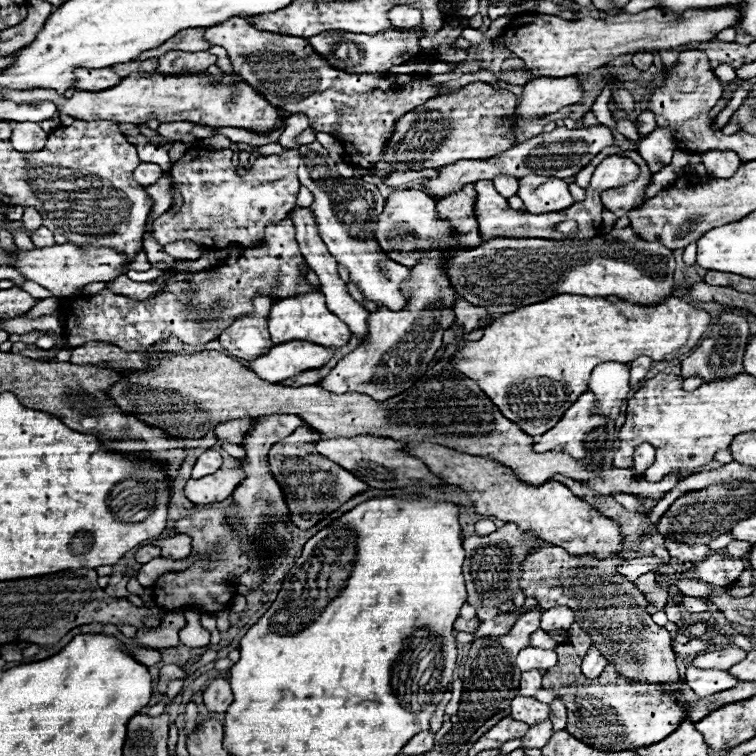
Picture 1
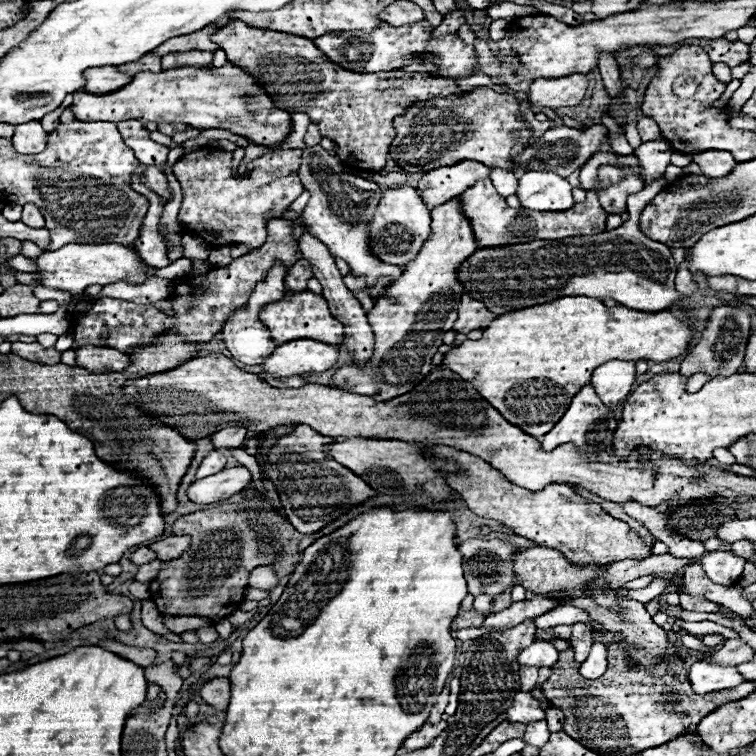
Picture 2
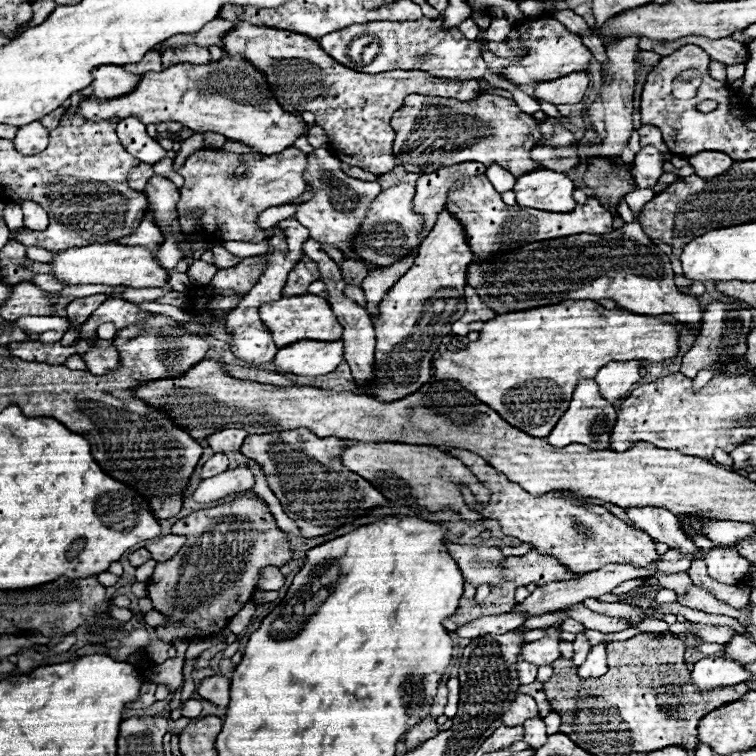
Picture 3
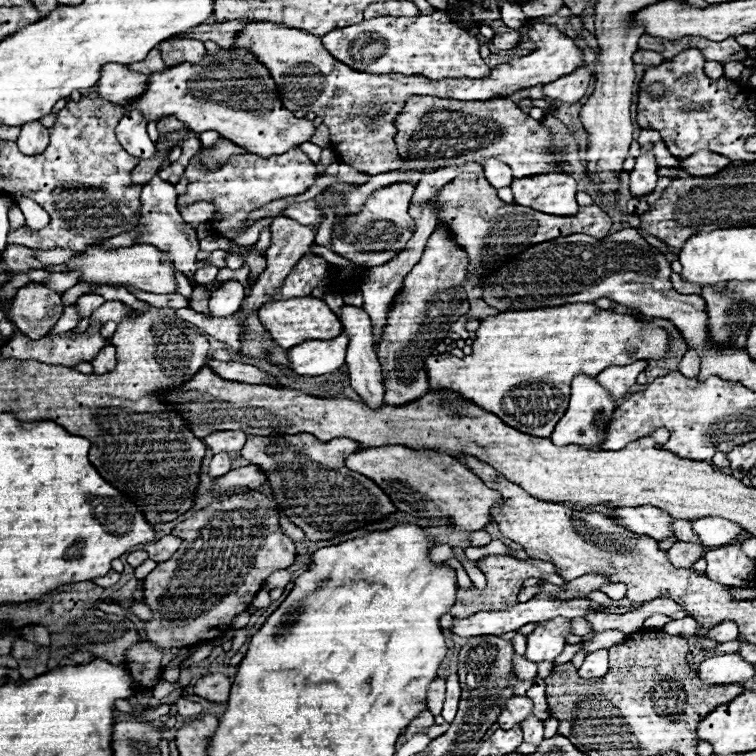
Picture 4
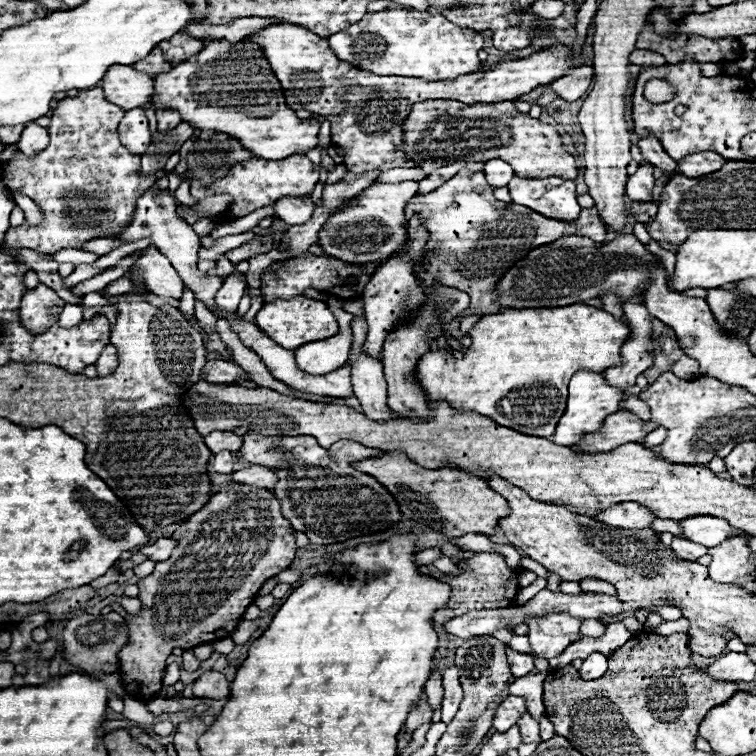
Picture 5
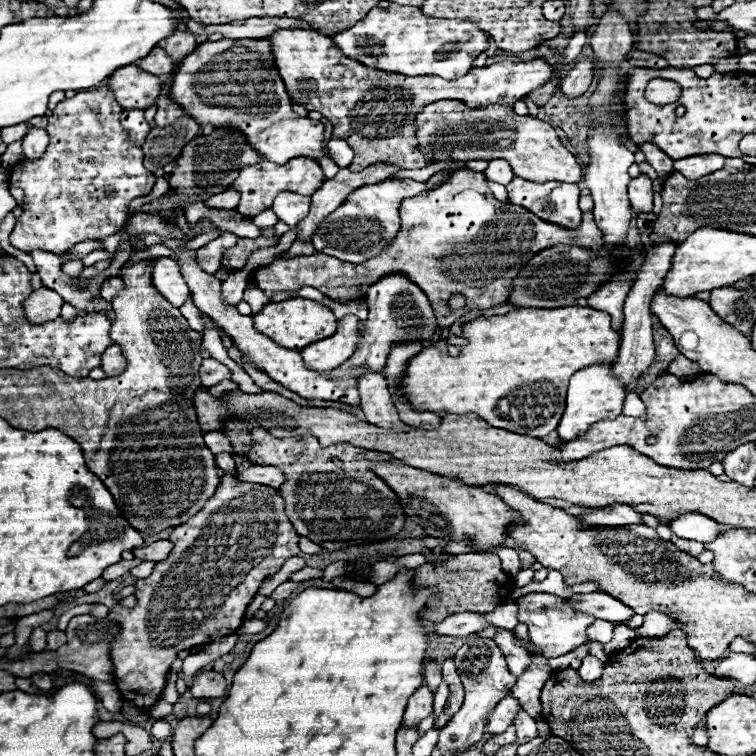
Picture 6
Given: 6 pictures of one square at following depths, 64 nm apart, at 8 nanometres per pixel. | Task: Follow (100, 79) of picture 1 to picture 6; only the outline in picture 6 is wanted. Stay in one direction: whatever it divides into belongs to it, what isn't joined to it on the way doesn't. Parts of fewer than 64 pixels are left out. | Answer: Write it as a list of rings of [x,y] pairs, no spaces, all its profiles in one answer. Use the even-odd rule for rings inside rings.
[[[132,64],[114,70],[108,78],[108,88],[122,108],[146,110],[154,106],[162,88],[162,80]]]

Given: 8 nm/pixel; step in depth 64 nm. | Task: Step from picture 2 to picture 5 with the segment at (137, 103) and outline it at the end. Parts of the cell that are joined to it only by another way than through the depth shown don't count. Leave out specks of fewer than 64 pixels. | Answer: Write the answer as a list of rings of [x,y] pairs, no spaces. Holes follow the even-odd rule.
[[[214,40],[198,56],[188,58],[186,62],[180,62],[168,74],[154,76],[154,94],[152,94],[150,106],[156,110],[178,110],[182,120],[190,122],[196,130],[224,132],[236,138],[254,156],[264,160],[282,160],[288,154],[306,154],[310,148],[318,146],[316,136],[320,132],[320,122],[312,118],[300,120],[294,114],[294,110],[286,106],[282,86],[274,78],[274,72],[270,70],[268,60],[264,58],[262,50],[248,40],[240,40],[236,44]]]

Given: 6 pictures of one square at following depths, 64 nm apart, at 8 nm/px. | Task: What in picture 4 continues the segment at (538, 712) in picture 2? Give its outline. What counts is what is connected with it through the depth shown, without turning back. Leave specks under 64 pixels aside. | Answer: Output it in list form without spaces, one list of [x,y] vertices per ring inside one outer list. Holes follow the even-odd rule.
[[[514,696],[506,702],[506,708],[498,716],[498,724],[502,730],[510,730],[512,726],[520,724],[524,718],[532,716],[532,702],[526,696]]]

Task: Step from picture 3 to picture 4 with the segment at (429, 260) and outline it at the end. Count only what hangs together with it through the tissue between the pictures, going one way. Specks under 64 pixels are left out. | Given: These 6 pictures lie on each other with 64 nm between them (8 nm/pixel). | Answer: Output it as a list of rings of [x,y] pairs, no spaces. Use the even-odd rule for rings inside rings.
[[[438,226],[426,242],[420,262],[408,272],[402,282],[402,290],[394,298],[384,332],[376,346],[376,354],[382,364],[384,378],[384,404],[400,406],[420,398],[428,388],[426,358],[436,352],[438,342],[442,342],[450,326],[468,312],[466,292],[460,286],[466,278],[468,254],[450,234],[448,226]]]

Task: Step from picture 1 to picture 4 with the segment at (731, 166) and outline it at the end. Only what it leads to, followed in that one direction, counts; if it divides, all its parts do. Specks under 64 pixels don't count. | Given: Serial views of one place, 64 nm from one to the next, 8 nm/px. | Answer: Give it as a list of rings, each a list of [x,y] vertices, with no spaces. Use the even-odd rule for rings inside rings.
[[[700,150],[688,158],[682,160],[684,170],[688,170],[692,176],[710,176],[710,174],[718,174],[720,170],[724,170],[730,164],[728,158],[716,154],[716,152],[708,152],[708,150]]]

